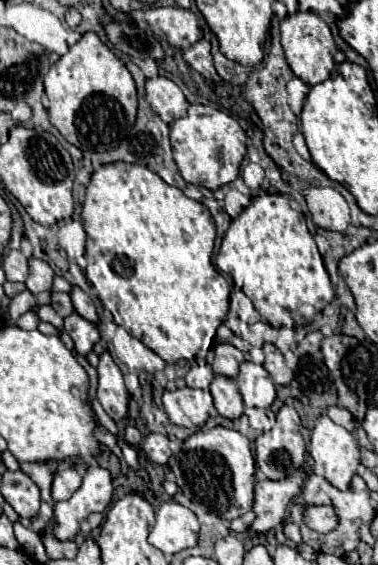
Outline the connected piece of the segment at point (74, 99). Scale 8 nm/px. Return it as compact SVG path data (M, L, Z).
M94 32L84 34L70 50L64 54L44 76L44 88L46 96L50 100L50 124L58 128L58 132L76 148L80 150L92 150L92 152L106 152L116 146L128 136L128 132L134 126L136 120L136 86L128 72L128 68L110 52L106 44L100 42L100 38Z

